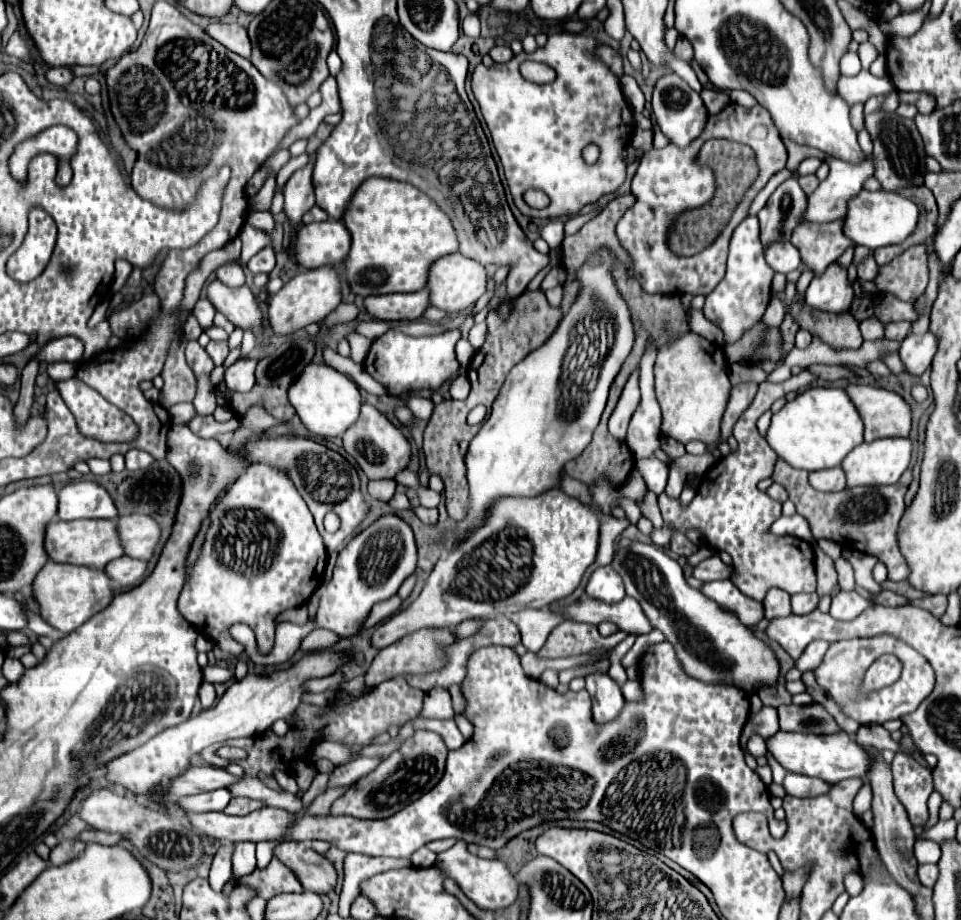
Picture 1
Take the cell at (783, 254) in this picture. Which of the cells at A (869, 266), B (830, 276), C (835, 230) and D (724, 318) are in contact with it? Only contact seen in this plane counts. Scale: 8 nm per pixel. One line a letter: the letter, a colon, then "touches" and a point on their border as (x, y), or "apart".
A: apart
B: apart
C: touches (798, 252)
D: touches (766, 261)

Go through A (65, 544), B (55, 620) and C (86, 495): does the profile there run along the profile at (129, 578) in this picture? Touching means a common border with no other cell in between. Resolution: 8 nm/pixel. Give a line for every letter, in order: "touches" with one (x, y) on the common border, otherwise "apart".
A: touches (112, 561)
B: touches (108, 578)
C: apart

